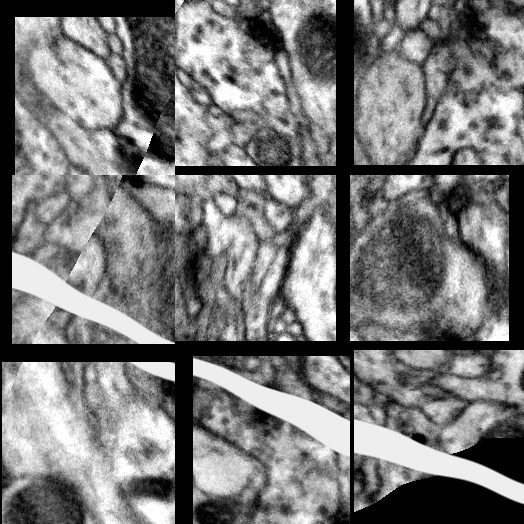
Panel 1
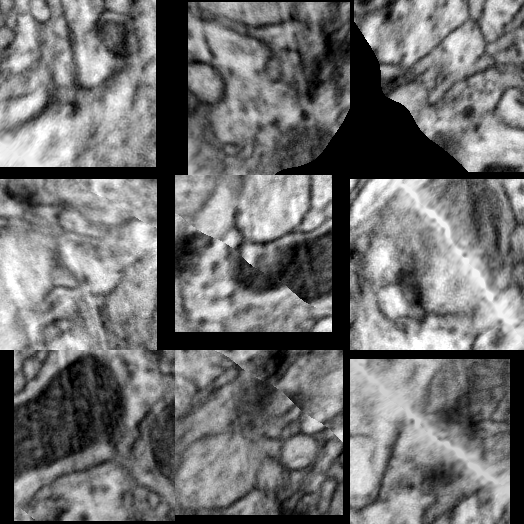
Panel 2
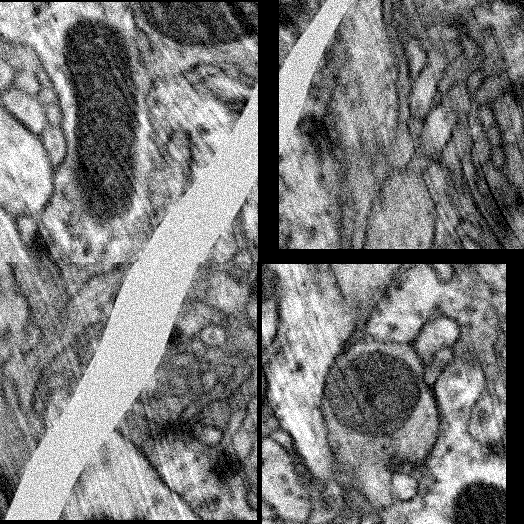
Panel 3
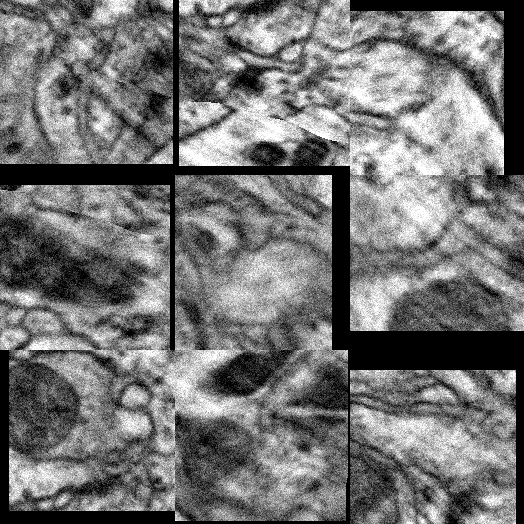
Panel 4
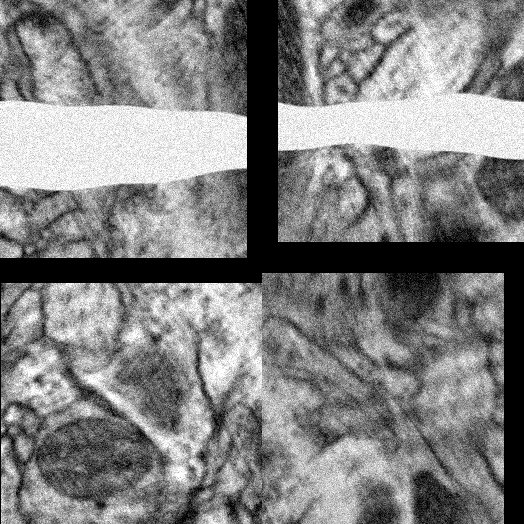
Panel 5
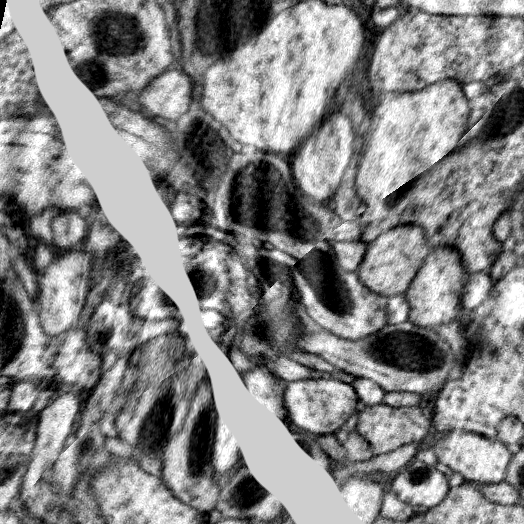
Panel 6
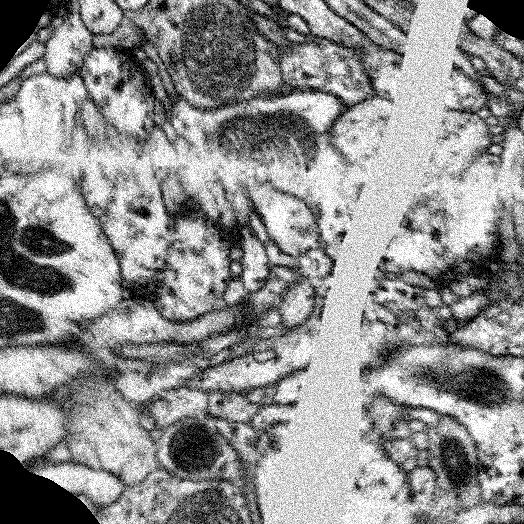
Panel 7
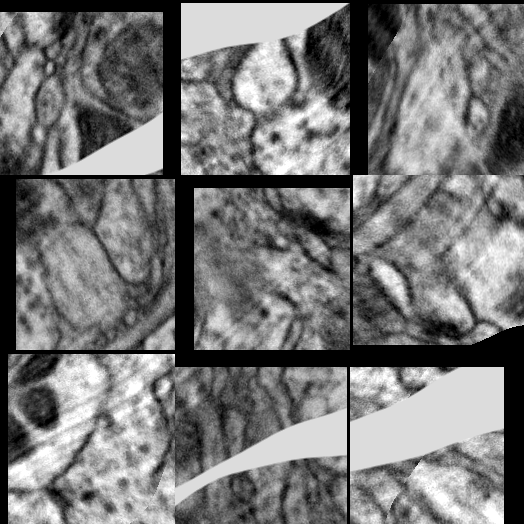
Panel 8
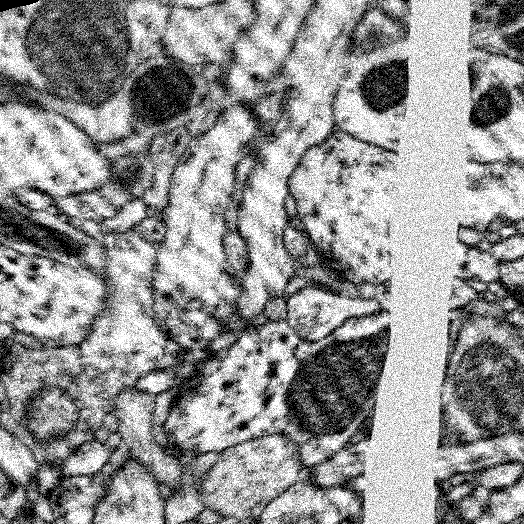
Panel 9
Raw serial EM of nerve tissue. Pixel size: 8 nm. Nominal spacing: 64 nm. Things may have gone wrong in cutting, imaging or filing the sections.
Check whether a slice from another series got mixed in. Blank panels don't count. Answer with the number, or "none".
6

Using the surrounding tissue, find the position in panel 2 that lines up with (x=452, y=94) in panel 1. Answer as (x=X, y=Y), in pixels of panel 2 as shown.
(x=272, y=55)

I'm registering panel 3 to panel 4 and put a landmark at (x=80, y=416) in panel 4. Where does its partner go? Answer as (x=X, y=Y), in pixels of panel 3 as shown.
(x=372, y=440)

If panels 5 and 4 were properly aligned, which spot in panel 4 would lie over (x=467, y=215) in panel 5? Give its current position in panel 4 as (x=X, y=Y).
(x=500, y=271)

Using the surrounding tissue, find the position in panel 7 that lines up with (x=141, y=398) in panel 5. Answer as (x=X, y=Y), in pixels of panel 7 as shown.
(x=260, y=128)

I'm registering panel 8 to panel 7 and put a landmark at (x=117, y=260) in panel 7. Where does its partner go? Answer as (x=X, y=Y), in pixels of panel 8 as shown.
(x=73, y=460)

